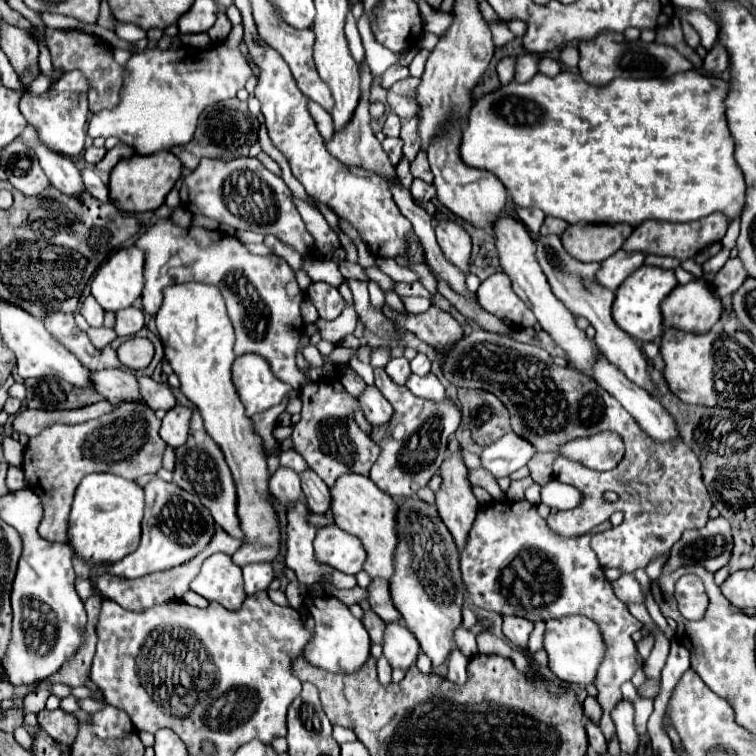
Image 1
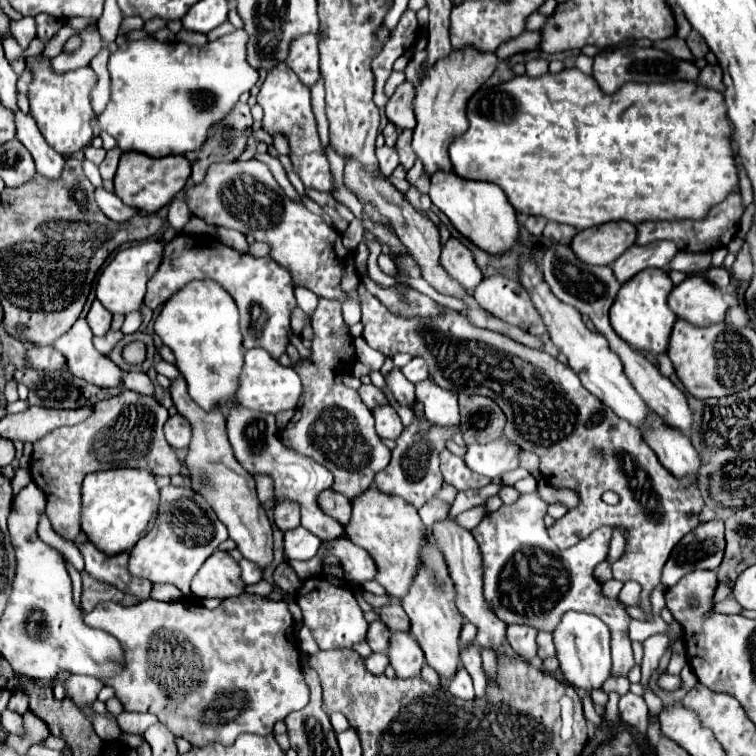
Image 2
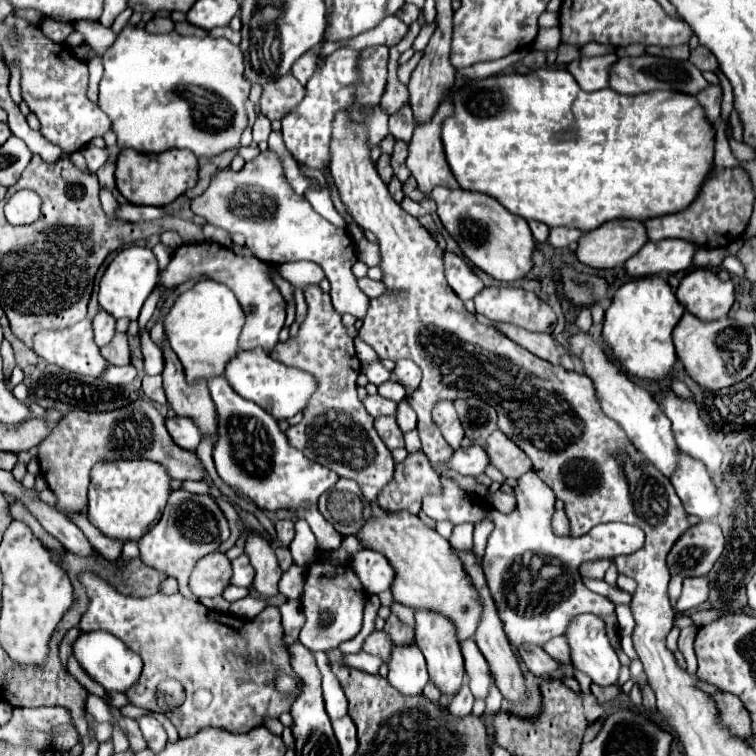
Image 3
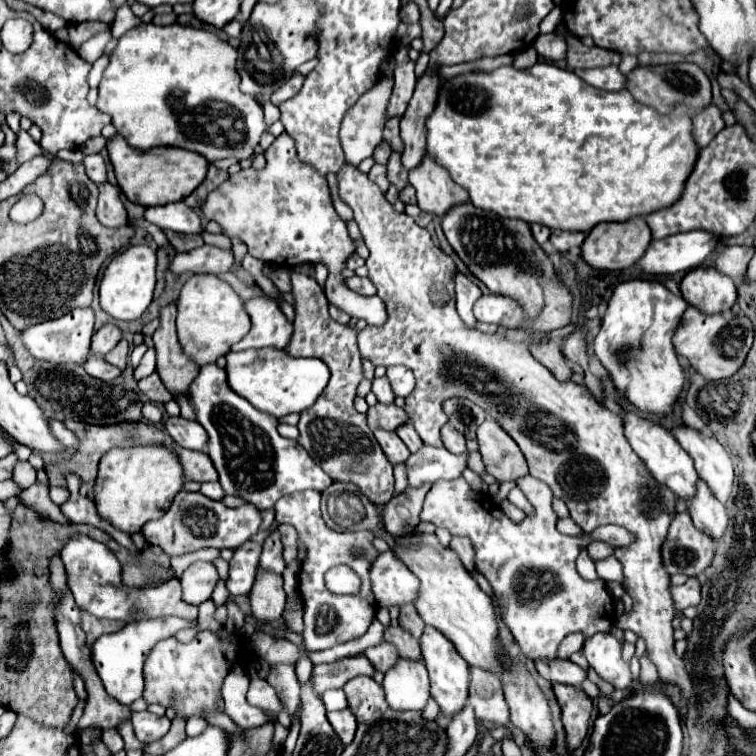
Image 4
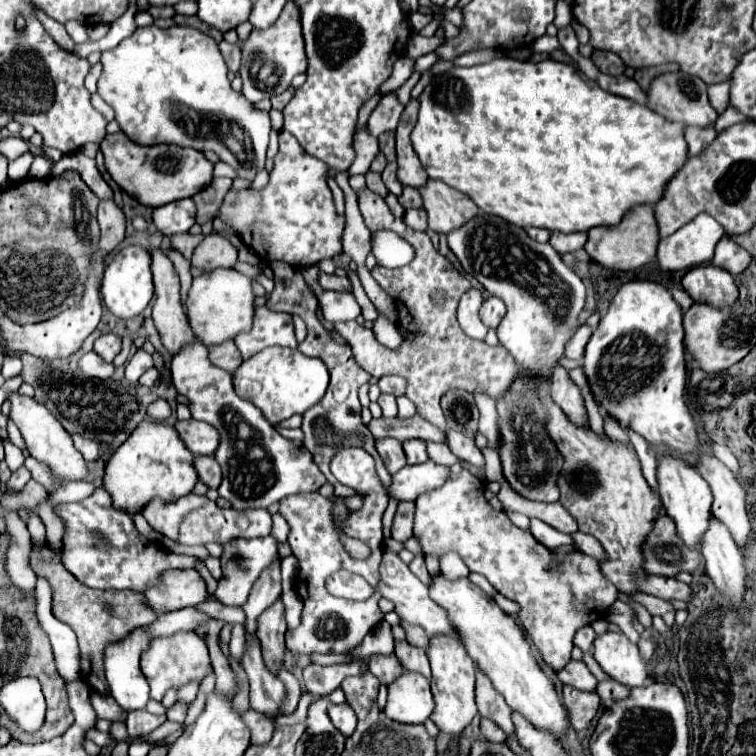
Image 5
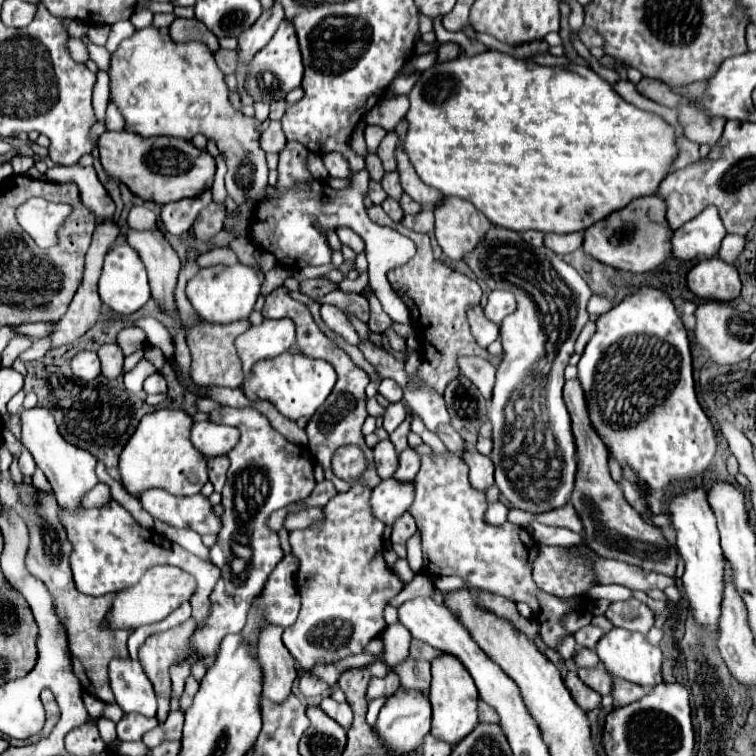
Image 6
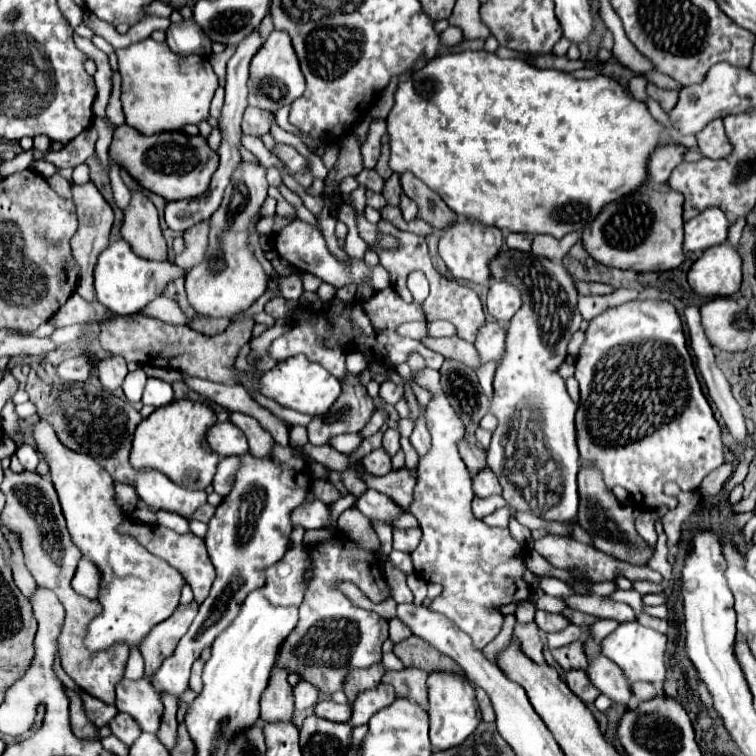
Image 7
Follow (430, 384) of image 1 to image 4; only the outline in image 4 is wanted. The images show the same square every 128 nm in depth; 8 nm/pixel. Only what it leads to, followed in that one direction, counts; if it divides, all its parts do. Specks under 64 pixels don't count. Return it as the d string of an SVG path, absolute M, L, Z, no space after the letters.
M450 424L442 426L442 442L444 446L452 452L452 454L460 454L466 452L466 438Z

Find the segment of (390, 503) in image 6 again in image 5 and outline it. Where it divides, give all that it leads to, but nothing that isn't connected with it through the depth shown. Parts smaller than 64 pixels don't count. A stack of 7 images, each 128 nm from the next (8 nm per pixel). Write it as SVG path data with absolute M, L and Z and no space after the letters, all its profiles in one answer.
M426 460L422 464L408 464L400 472L394 474L392 484L388 488L390 496L396 500L416 500L420 494L440 488L450 474L448 466L436 464L434 460Z

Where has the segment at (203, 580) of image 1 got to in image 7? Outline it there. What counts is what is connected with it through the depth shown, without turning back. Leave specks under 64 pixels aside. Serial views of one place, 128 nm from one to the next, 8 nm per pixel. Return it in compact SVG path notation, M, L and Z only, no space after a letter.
M38 420L32 426L32 438L38 454L50 466L50 478L60 498L74 544L102 572L102 590L98 600L104 610L88 626L84 640L86 648L90 652L98 652L118 642L138 646L152 626L170 618L178 608L184 578L168 562L140 548L136 540L116 532L124 514L114 504L114 480L92 456L66 448L46 420Z

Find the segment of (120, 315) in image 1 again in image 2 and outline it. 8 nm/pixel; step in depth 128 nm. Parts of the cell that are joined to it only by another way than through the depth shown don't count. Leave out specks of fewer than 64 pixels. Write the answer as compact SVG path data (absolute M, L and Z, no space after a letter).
M136 310L136 312L128 312L124 316L124 324L122 324L122 332L124 334L134 334L142 324L142 314Z

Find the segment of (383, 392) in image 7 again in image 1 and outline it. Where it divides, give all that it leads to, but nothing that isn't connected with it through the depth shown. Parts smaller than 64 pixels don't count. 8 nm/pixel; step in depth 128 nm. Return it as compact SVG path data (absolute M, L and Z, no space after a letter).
M422 352L416 354L416 358L410 362L410 366L412 366L412 372L414 372L414 374L420 374L420 376L424 376L424 374L430 372L430 360L428 360L428 356L422 354Z

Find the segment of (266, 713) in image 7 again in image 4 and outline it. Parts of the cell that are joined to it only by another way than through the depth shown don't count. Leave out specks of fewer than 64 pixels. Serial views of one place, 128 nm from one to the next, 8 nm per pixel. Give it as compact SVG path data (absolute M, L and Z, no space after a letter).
M258 566L256 580L250 590L250 600L252 600L252 614L256 620L270 622L270 620L282 618L282 612L286 606L282 576Z

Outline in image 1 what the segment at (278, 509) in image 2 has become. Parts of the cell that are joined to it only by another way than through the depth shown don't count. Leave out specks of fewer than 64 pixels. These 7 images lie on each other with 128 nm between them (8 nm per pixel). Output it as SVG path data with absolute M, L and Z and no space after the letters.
M278 466L278 470L270 478L270 492L278 500L278 504L288 510L290 504L302 496L300 476L292 468Z

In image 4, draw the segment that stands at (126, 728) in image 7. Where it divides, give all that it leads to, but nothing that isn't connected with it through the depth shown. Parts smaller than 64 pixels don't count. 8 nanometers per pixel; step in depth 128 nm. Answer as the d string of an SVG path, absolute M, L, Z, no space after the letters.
M146 710L132 714L132 724L134 724L136 738L142 742L160 740L170 728L170 720L166 716L156 716L156 714L150 714Z

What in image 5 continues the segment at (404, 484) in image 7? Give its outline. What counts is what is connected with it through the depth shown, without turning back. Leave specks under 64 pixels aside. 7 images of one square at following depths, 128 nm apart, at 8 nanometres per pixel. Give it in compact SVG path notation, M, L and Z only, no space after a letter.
M406 440L404 442L404 452L408 456L408 464L418 464L418 462L424 462L428 458L424 440Z

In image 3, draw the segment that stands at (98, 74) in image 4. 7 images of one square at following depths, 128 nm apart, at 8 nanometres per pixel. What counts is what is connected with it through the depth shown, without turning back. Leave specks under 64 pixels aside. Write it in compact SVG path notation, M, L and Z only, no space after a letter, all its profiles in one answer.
M96 20L76 22L74 28L84 34L84 40L86 40L92 48L96 48L100 56L102 56L102 54L114 44L114 40L116 40L116 34L112 32L112 28L106 28L106 26L102 26L100 22L96 22Z

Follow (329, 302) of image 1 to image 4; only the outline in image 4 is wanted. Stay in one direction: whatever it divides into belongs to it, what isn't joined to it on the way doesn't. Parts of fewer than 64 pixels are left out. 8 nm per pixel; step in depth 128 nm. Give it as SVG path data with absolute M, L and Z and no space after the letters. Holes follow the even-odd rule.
M292 272L292 294L295 300L294 332L284 352L290 356L320 358L330 368L330 382L318 396L314 406L304 410L298 422L298 444L310 454L310 458L336 482L354 478L354 484L374 504L386 504L394 496L392 464L376 442L372 430L366 424L366 414L358 414L354 408L356 388L362 380L360 350L356 344L356 330L348 324L338 324L328 314L328 300L324 288L314 278ZM354 466L364 466L364 472L354 472Z

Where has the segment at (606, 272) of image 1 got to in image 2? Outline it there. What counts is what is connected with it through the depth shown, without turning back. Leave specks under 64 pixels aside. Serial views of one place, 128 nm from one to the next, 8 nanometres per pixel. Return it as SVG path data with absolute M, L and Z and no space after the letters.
M652 242L648 246L632 246L612 264L612 272L620 284L628 282L636 272L644 268L664 268L674 256L678 248L672 242Z

